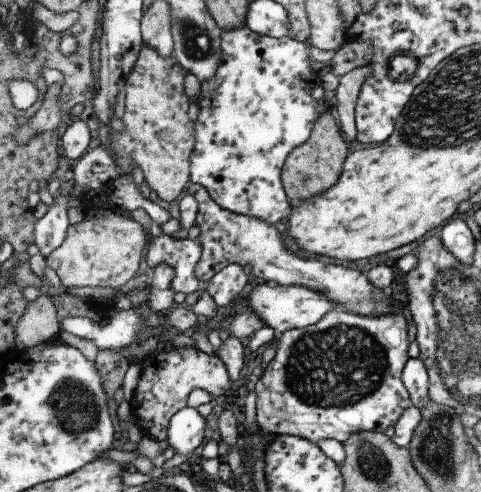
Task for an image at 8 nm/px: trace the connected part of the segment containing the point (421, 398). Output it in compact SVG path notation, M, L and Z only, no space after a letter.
M409 358L401 374L402 382L416 408L426 406L429 398L429 374L422 359Z

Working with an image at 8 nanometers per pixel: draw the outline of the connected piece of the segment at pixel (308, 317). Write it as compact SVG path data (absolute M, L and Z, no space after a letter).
M259 284L250 291L245 300L244 306L248 306L248 310L254 311L264 326L270 326L277 335L290 329L301 329L316 324L329 310L340 308L323 294L298 285Z

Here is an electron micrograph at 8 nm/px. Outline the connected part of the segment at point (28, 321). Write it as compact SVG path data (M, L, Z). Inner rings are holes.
M42 294L28 302L15 326L16 350L27 349L48 341L60 332L57 308L50 294Z

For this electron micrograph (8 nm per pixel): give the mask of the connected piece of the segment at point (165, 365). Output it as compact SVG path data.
M173 346L171 350L156 348L142 359L139 365L140 380L129 402L131 415L142 433L158 442L167 438L170 419L187 406L186 400L194 388L207 390L216 402L221 401L227 390L233 386L222 360L215 353L207 354L196 346L186 348Z

